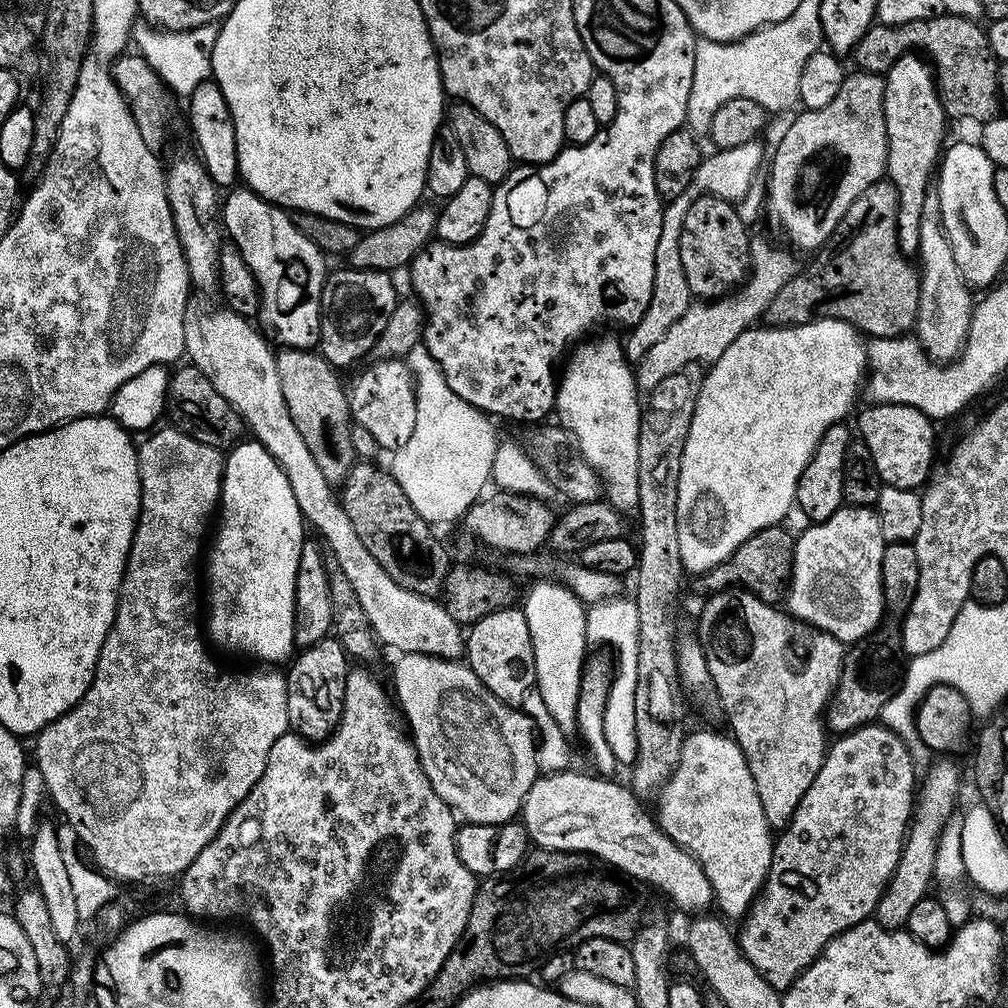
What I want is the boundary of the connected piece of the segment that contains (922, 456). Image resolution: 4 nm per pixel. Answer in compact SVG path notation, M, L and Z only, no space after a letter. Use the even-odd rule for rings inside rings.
M905 404L867 405L860 412L856 424L860 427L859 439L866 442L870 458L874 458L874 470L880 475L881 485L889 488L923 489L933 471L932 427L933 421L922 410Z

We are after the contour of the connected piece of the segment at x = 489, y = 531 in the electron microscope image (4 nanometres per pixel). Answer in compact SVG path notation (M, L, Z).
M503 490L493 491L493 496L485 495L468 507L468 512L462 517L462 524L468 527L468 532L472 536L477 536L488 548L493 548L496 552L510 552L517 556L535 553L537 549L547 541L549 533L552 532L554 523L554 512L544 505L543 499L534 496L523 496L517 492L505 492Z

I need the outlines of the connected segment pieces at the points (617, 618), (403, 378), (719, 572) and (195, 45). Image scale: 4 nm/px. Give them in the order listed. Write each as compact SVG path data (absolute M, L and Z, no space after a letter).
M615 598L591 605L588 617L588 638L593 645L609 644L616 648L614 675L606 698L606 730L616 732L620 720L624 726L634 722L634 694L638 682L638 606L635 599Z
M377 359L347 389L348 409L352 411L355 423L367 429L371 437L378 442L381 450L395 450L406 446L410 433L414 430L416 413L416 390L412 371L403 359Z
M783 525L763 528L736 547L718 566L712 567L710 571L699 573L693 579L695 581L692 588L700 598L707 598L727 588L739 587L754 593L765 604L777 605L791 577L794 548L795 535L790 534Z
M142 22L133 27L132 40L139 55L159 74L171 91L173 89L182 96L189 96L199 84L211 77L214 42L219 33L220 27L217 23L204 24L190 31L169 32Z

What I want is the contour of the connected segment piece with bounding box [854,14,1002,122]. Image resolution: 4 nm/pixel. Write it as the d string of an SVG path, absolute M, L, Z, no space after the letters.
M941 14L905 24L873 23L862 34L854 49L855 67L861 72L888 72L898 58L912 53L923 54L936 78L936 92L944 107L945 117L956 120L995 120L1001 111L1000 73L996 55L988 44L988 33L966 16Z

